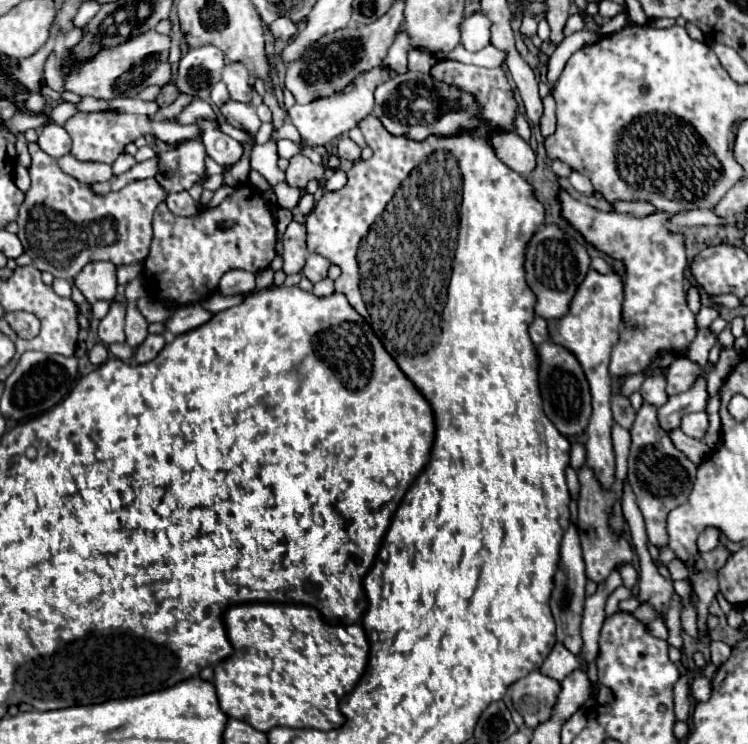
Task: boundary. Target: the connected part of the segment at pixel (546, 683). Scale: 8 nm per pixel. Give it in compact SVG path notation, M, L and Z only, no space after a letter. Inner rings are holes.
M530 672L526 678L520 678L510 688L514 708L522 714L524 724L528 728L536 728L538 724L546 722L552 716L552 708L556 706L558 694L560 694L560 682L540 672Z

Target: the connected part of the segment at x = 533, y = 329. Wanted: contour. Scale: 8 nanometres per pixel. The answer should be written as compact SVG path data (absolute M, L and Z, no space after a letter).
M536 316L536 318L532 320L530 328L528 328L528 334L530 334L530 338L532 338L532 342L534 342L534 344L542 344L542 342L546 342L546 340L548 340L546 320L544 320L544 318L540 318L540 316Z

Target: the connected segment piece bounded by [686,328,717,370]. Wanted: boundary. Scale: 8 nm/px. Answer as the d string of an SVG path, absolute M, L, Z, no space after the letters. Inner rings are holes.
M709 328L699 330L692 344L690 344L688 352L686 352L686 358L696 362L704 370L708 365L709 352L716 343L717 336L712 334Z

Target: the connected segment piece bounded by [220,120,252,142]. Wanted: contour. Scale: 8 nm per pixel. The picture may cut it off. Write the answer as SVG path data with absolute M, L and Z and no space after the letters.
M220 122L220 130L224 132L224 134L228 134L228 136L232 136L234 140L238 140L238 142L252 142L252 136L248 136L246 132L240 132L238 128L234 128L234 126L230 126L228 122Z

